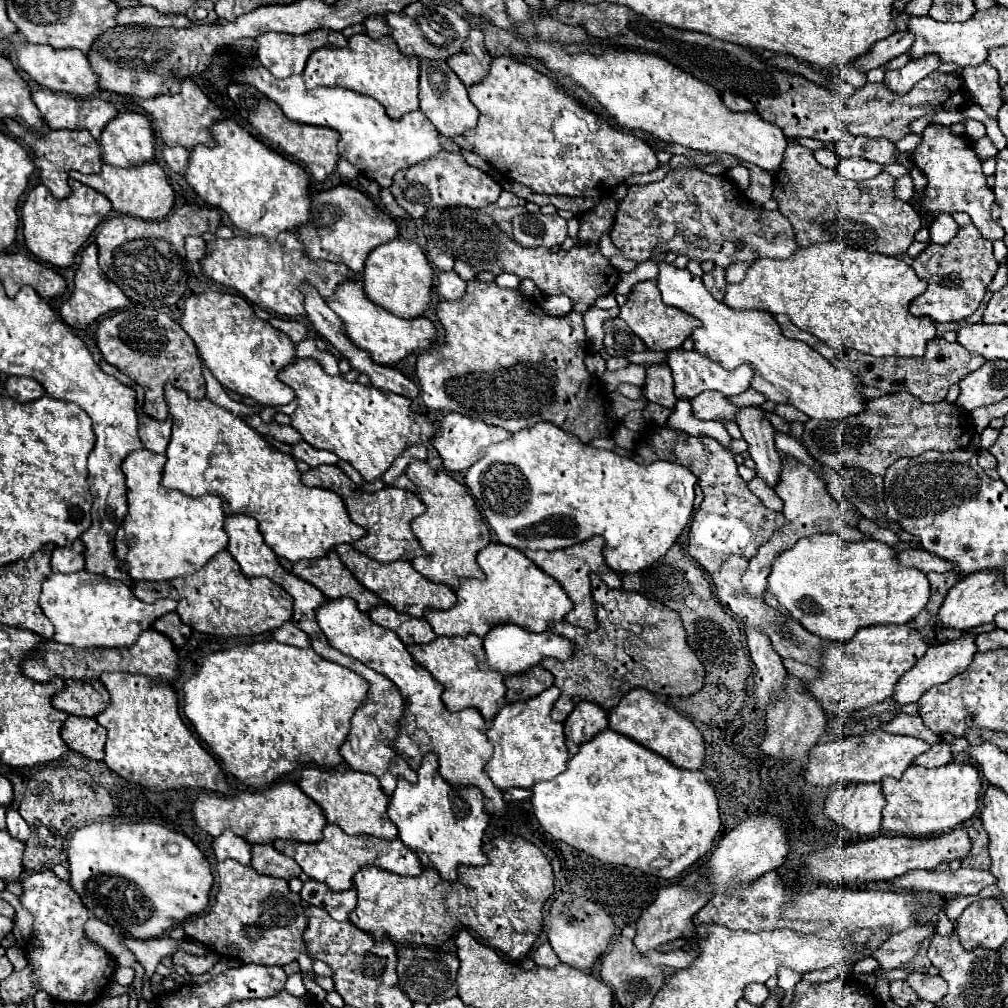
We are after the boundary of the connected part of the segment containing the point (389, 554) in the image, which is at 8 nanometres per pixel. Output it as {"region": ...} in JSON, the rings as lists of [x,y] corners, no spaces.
{"region":[[[318,466],[318,468],[310,468],[308,472],[302,474],[302,482],[306,486],[316,486],[316,488],[326,488],[336,492],[344,504],[346,510],[350,514],[350,520],[358,526],[362,526],[368,536],[360,538],[354,542],[354,548],[358,548],[362,554],[378,560],[378,562],[396,562],[396,560],[414,560],[416,556],[426,554],[418,542],[418,538],[414,536],[410,522],[414,518],[418,518],[420,514],[424,514],[426,506],[422,504],[422,500],[408,490],[402,488],[382,488],[378,492],[364,492],[360,490],[338,466]]]}

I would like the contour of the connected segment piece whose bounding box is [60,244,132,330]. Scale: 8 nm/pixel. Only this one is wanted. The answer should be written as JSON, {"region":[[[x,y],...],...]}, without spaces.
{"region":[[[90,244],[82,252],[82,262],[80,262],[80,268],[78,268],[76,278],[74,278],[74,292],[72,292],[72,296],[60,308],[60,314],[62,314],[64,322],[68,326],[76,328],[76,330],[86,330],[98,318],[102,318],[102,316],[106,316],[110,312],[128,308],[128,306],[132,306],[132,300],[126,298],[124,292],[116,284],[112,284],[110,280],[106,280],[104,272],[98,266],[98,246]]]}

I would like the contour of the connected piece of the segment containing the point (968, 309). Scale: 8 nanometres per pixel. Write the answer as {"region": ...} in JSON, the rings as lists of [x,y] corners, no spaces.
{"region":[[[970,224],[962,226],[950,244],[930,244],[930,248],[914,258],[912,268],[928,282],[928,288],[922,296],[912,300],[910,312],[914,316],[928,316],[934,322],[960,322],[980,306],[986,296],[986,286],[998,270],[998,262],[990,240],[982,240],[978,228]]]}

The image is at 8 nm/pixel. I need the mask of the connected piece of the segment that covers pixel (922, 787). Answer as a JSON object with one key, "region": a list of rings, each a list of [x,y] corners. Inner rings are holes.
{"region":[[[950,762],[938,768],[910,766],[902,778],[884,778],[882,792],[886,806],[882,812],[882,830],[906,836],[928,836],[954,830],[958,824],[970,820],[978,810],[978,794],[982,778],[978,768],[968,762]]]}

